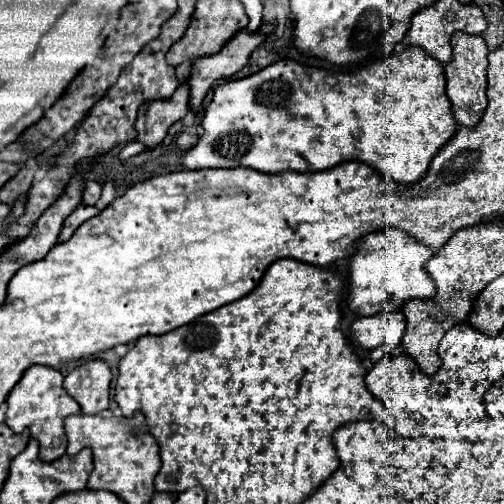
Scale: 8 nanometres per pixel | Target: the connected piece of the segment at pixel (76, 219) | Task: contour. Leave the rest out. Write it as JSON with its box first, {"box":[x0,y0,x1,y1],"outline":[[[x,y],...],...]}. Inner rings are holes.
{"box":[58,204,98,242],"outline":[[[80,204],[80,206],[78,206],[78,208],[64,220],[64,226],[62,226],[62,232],[60,232],[60,236],[58,236],[58,242],[66,242],[66,240],[70,240],[72,234],[76,232],[76,228],[78,228],[80,224],[84,224],[88,218],[94,218],[96,214],[98,214],[98,208]]]}

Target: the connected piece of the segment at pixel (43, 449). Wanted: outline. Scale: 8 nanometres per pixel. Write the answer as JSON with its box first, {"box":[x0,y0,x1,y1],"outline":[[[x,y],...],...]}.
{"box":[6,366,80,462],"outline":[[[32,366],[24,372],[20,382],[10,392],[6,404],[6,426],[12,428],[12,432],[22,434],[24,428],[30,430],[30,436],[38,440],[40,444],[40,458],[44,462],[58,460],[66,454],[66,432],[64,432],[64,418],[70,414],[80,414],[78,402],[68,396],[68,392],[62,386],[64,376],[48,366]]]}

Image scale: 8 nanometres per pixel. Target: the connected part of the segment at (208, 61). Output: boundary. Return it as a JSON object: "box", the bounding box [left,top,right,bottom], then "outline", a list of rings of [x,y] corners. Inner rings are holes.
{"box":[188,32,264,112],"outline":[[[238,32],[218,54],[204,56],[192,62],[188,86],[190,86],[190,108],[196,112],[206,96],[206,92],[214,86],[216,80],[228,78],[242,70],[248,64],[250,54],[264,42],[264,34],[260,32]]]}

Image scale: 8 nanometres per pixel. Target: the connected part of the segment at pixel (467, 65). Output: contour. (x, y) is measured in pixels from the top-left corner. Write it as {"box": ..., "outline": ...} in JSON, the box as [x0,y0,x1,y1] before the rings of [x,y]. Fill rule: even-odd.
{"box":[444,32,488,126],"outline":[[[464,32],[452,34],[452,62],[444,66],[446,72],[446,92],[452,102],[454,118],[460,126],[476,126],[484,116],[488,98],[486,98],[486,68],[488,68],[488,48],[482,36],[468,36]]]}

